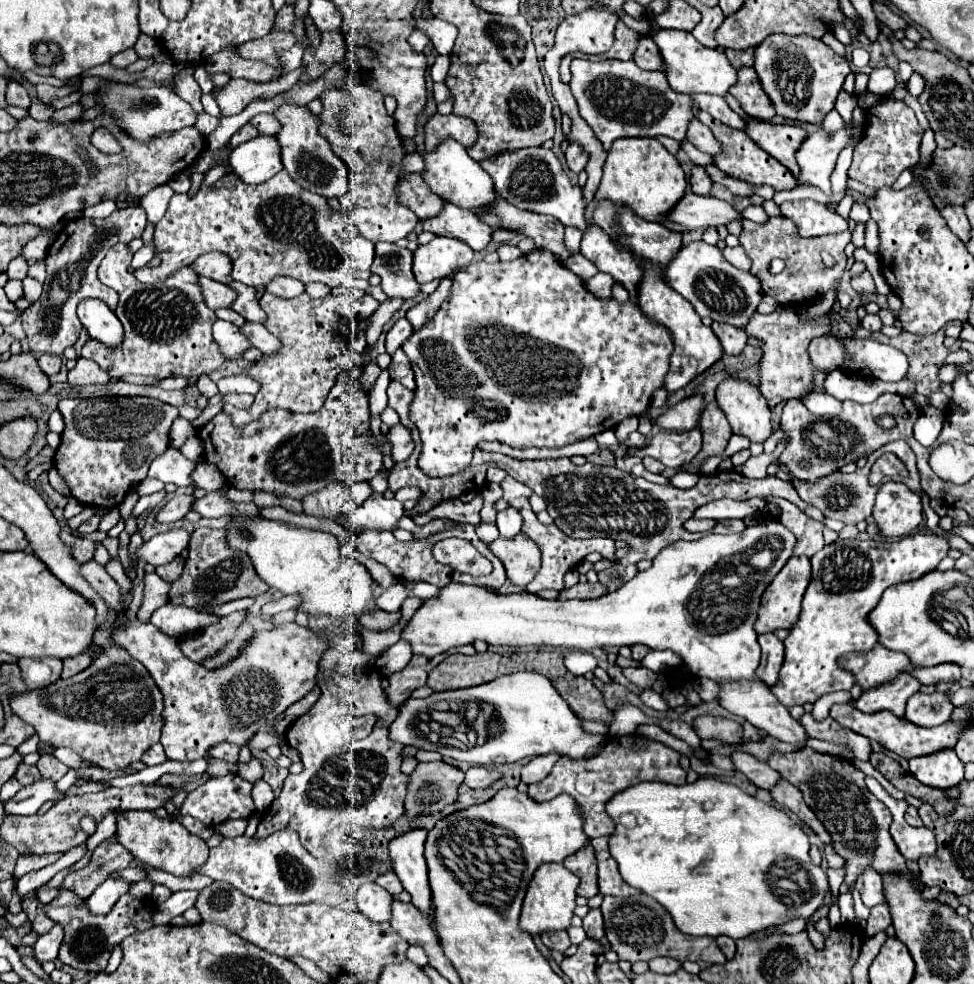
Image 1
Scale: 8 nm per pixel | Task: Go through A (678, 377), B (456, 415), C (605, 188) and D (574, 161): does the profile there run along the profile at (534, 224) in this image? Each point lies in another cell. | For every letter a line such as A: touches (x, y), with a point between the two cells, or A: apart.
A: apart
B: touches (551, 253)
C: apart
D: apart

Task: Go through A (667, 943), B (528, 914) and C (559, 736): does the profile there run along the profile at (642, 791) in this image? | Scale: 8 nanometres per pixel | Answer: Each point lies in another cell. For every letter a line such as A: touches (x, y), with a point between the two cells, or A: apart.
A: touches (673, 920)
B: apart
C: apart

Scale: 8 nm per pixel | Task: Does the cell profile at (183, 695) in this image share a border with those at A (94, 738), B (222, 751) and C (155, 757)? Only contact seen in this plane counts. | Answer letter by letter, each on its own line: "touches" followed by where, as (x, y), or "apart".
A: touches (153, 681)
B: touches (224, 741)
C: touches (164, 749)

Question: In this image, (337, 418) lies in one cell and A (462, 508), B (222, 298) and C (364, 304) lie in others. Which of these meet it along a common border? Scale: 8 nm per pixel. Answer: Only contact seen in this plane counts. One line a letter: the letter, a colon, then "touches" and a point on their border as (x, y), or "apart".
A: apart
B: apart
C: apart

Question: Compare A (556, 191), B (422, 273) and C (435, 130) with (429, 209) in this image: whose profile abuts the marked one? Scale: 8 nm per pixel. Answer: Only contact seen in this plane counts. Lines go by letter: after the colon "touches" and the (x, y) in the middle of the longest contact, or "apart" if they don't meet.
A: apart
B: apart
C: apart

